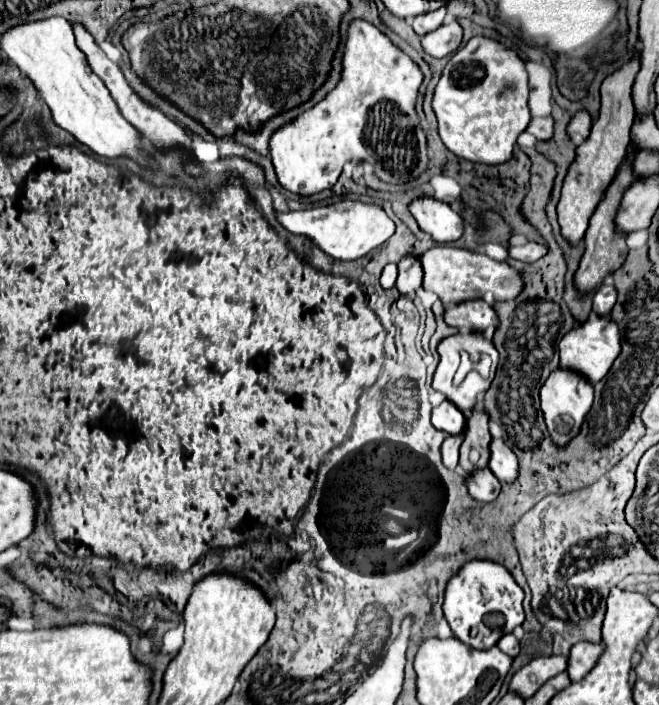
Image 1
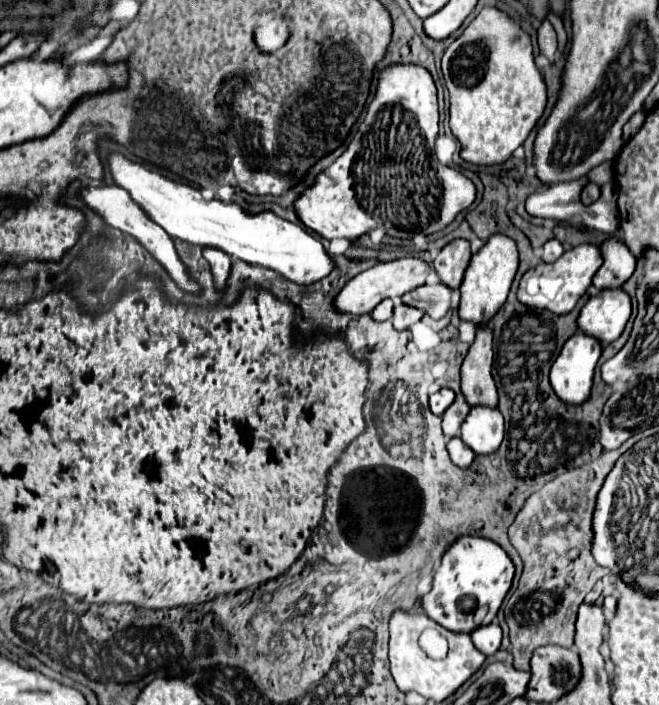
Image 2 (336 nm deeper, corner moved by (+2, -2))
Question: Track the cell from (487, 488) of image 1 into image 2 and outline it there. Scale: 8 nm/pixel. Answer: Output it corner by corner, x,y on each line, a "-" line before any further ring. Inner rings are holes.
452,437
448,439
448,445
446,445
448,453
450,453
450,459
454,465
466,469
470,467
470,463
474,461
474,451
460,439
460,437

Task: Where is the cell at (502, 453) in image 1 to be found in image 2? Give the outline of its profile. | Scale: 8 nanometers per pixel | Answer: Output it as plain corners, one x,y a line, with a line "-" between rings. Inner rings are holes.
474,405
462,423
462,441
478,455
494,453
504,439
504,417
500,409

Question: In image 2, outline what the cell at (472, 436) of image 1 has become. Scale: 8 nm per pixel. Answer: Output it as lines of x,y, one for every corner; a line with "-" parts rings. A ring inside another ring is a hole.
492,327
476,329
476,339
462,363
462,393
468,405
498,405
498,393
492,379

